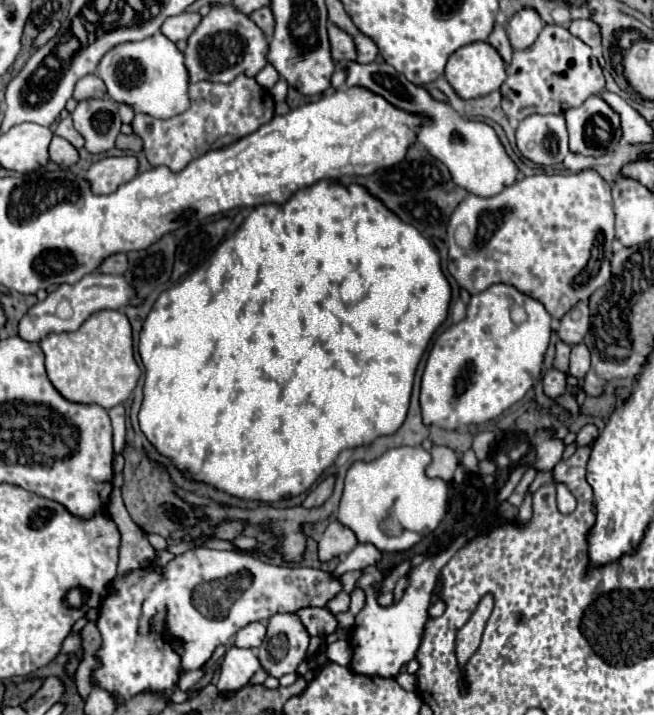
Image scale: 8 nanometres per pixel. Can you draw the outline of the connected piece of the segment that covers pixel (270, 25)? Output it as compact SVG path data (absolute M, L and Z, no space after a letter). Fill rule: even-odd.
M261 7L259 11L253 11L251 13L251 19L263 29L263 33L267 35L267 39L271 39L273 29L275 29L275 17L273 17L271 7Z

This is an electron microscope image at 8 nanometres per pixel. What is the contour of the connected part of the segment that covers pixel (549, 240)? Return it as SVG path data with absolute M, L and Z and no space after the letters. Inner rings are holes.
M585 169L571 175L531 175L513 183L511 187L505 187L501 193L489 199L469 195L455 207L447 225L447 269L471 295L477 295L495 283L507 283L543 303L553 319L561 319L575 303L587 301L599 287L609 281L611 271L607 253L611 253L615 239L613 221L615 215L611 207L611 187L595 169ZM457 225L465 225L473 235L469 247L457 245Z

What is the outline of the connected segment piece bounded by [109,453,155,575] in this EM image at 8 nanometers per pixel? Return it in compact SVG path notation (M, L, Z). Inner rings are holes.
M117 453L113 461L115 472L115 487L109 501L109 515L115 521L119 533L121 533L121 547L119 547L119 575L125 575L127 571L135 567L147 567L151 563L155 549L147 541L147 533L133 523L129 517L123 499L121 499L121 481L123 481L123 466L125 460L121 453Z

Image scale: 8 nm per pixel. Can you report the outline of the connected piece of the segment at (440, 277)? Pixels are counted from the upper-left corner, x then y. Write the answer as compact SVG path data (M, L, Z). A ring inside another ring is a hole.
M319 181L303 191L297 191L287 201L287 239L283 237L283 229L285 223L281 205L255 207L243 221L243 227L233 237L223 241L207 263L187 275L183 283L159 295L143 323L139 339L139 353L145 365L139 427L147 441L161 455L169 457L187 479L213 485L231 497L263 503L275 503L283 497L297 497L305 493L321 477L321 473L333 465L343 449L367 447L373 439L393 435L403 425L409 409L415 377L413 373L427 349L427 343L431 341L429 335L433 335L447 319L451 301L451 287L441 271L437 247L415 227L403 223L395 213L387 211L379 199L371 199L371 195L355 183L341 185L337 181Z

